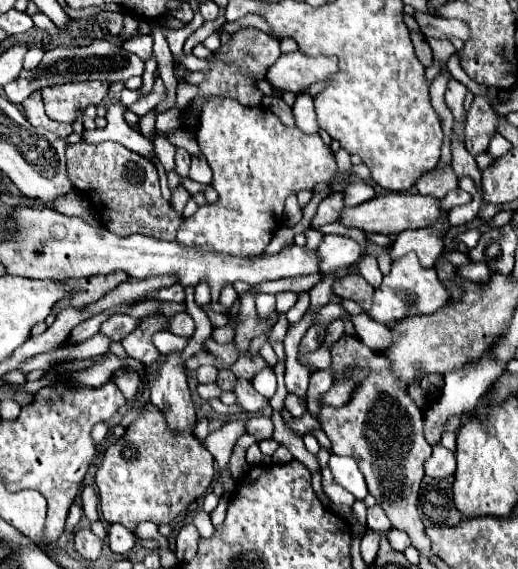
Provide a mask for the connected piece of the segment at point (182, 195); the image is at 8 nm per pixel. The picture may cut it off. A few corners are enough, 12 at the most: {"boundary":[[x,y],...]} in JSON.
{"boundary":[[181,183],[173,189],[173,209],[183,213],[191,197]]}

